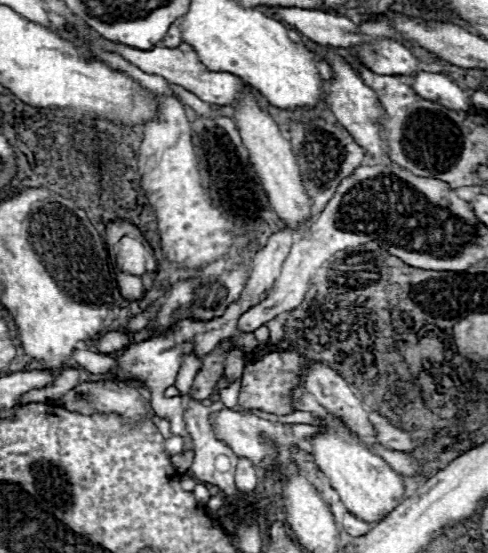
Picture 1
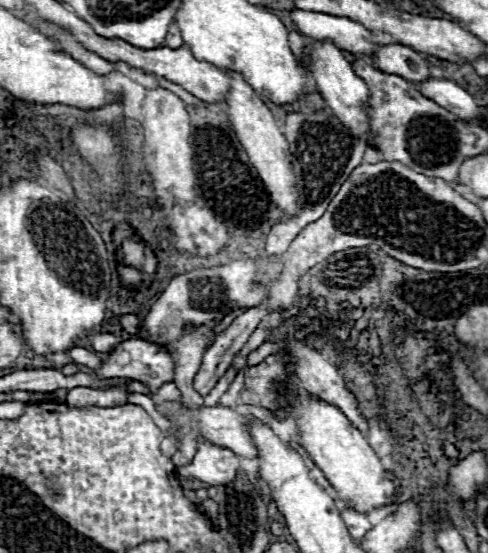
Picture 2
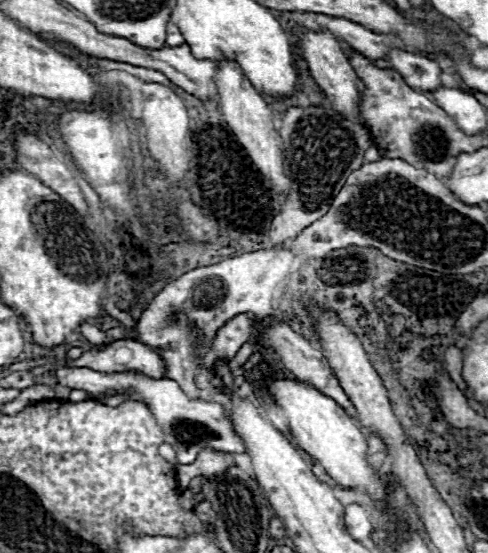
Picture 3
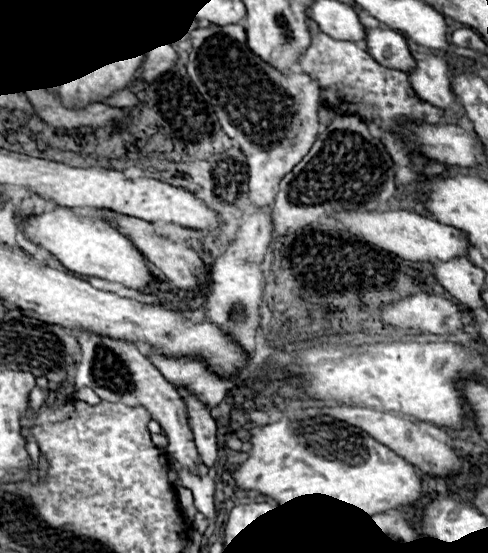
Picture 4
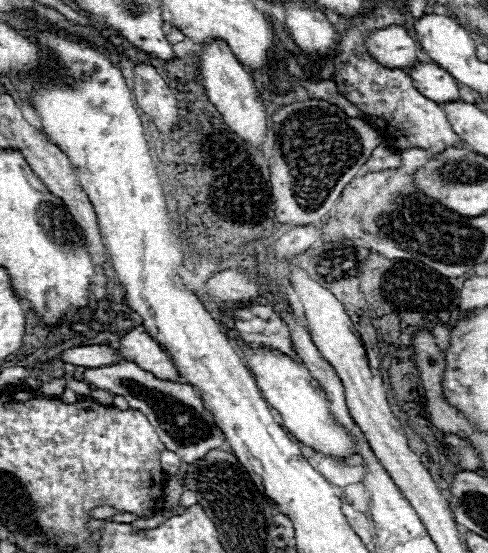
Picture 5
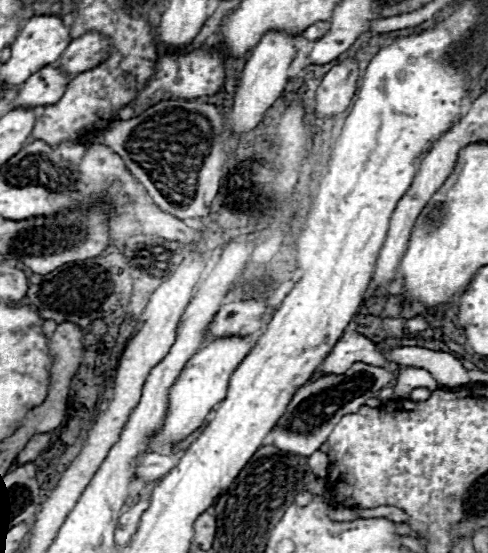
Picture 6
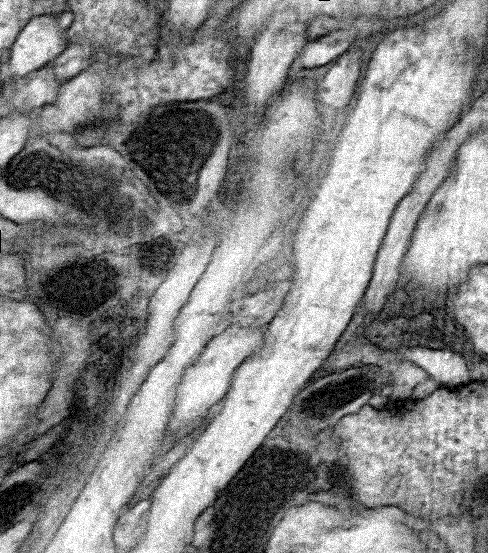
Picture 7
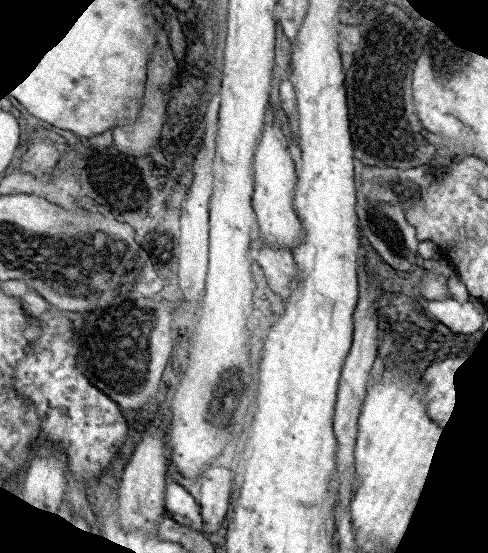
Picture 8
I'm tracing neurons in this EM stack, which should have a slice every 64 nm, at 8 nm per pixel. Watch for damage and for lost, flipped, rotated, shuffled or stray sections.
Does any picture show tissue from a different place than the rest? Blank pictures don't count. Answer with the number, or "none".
none

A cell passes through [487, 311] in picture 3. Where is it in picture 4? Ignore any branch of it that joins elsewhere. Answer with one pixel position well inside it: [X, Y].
[161, 55]

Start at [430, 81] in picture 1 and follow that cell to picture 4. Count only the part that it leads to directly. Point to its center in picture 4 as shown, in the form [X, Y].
[340, 21]

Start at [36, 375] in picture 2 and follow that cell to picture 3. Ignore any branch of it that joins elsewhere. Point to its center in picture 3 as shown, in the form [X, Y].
[189, 425]

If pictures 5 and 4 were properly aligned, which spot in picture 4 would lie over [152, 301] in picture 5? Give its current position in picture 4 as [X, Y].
[243, 372]

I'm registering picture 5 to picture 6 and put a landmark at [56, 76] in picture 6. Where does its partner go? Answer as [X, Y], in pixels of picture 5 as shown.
[431, 76]

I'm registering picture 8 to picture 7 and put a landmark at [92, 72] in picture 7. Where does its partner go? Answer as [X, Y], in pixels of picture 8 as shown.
[5, 362]

